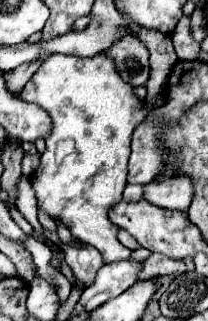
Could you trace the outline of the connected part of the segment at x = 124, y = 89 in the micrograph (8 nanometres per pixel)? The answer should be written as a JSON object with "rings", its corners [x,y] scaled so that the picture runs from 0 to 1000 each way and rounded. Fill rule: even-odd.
{"rings":[[[250,168],[106,274],[96,305],[202,330],[260,380],[260,405],[240,430],[221,430],[202,505],[144,548],[183,648],[346,717],[385,754],[452,766],[500,798],[510,822],[625,804],[635,779],[577,760],[577,710],[529,692],[519,660],[587,623],[625,424],[712,355],[712,343],[683,343],[683,318],[635,293],[635,268],[567,237],[548,193],[490,168],[452,181]],[[317,430],[356,436],[356,474],[279,505],[269,455]]]}

